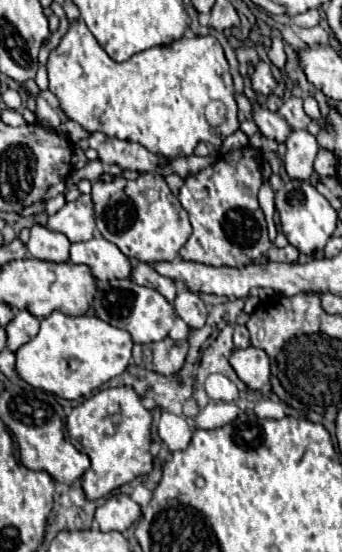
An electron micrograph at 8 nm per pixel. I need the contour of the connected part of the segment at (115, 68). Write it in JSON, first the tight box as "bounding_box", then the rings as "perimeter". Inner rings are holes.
{"bounding_box":[47,19,239,157],"perimeter":[[[77,19],[69,21],[65,35],[59,45],[49,53],[47,61],[49,73],[49,91],[59,99],[65,115],[81,123],[87,131],[101,131],[109,137],[127,139],[141,143],[147,151],[159,153],[165,157],[191,155],[197,143],[209,141],[215,147],[221,147],[223,139],[239,129],[237,121],[237,103],[233,97],[233,81],[229,75],[229,65],[223,55],[223,47],[215,37],[183,37],[171,45],[151,47],[141,53],[135,53],[131,59],[117,63],[113,61],[89,33],[87,25]],[[205,105],[222,105],[225,120],[219,127],[211,127],[205,121]]]}

